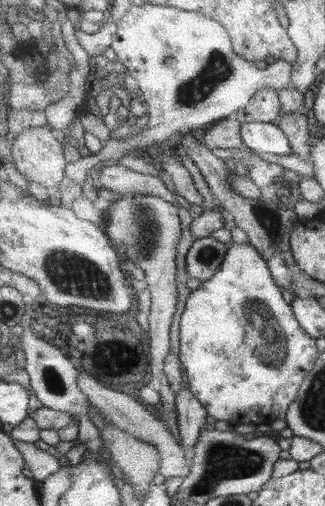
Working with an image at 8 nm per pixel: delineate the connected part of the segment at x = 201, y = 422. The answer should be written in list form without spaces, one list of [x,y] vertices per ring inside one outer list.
[[[182,387],[177,394],[175,406],[177,407],[180,444],[188,449],[190,447],[195,449],[209,413],[191,389],[186,389],[186,387]]]

